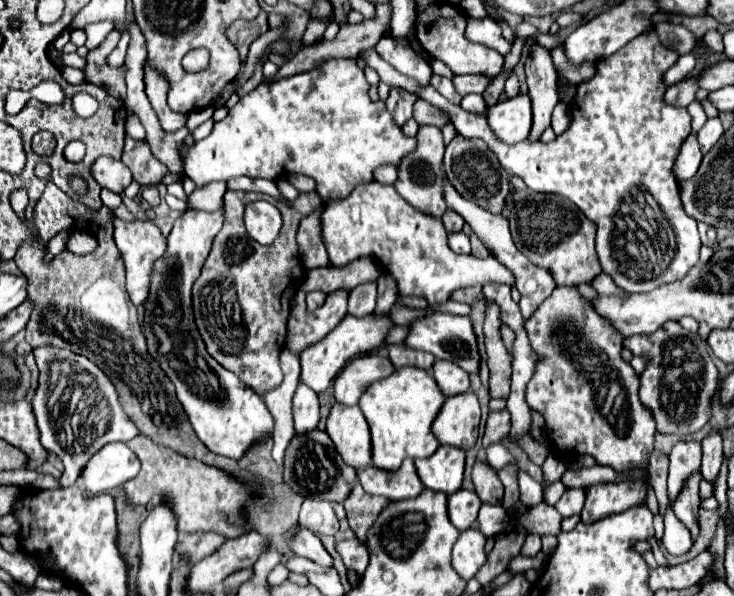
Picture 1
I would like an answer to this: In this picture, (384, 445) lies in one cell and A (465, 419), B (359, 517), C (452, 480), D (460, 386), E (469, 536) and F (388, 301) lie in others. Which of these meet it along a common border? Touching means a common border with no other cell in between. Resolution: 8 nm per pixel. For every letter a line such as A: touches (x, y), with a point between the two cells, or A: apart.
A: touches (433, 422)
B: apart
C: touches (429, 456)
D: touches (437, 384)
E: apart
F: apart

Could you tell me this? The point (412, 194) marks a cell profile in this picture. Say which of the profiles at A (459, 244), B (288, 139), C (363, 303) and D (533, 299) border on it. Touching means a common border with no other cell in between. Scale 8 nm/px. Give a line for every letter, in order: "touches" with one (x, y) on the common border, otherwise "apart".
A: apart
B: touches (409, 152)
C: apart
D: touches (443, 194)

